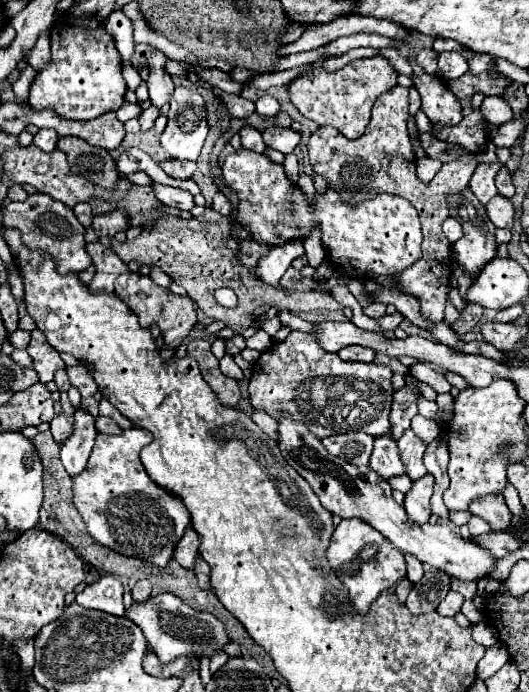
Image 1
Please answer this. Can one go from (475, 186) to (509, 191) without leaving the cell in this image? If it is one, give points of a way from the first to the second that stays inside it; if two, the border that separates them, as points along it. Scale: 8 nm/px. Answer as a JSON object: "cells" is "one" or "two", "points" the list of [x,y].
{"cells":"two","points":[[498,194],[498,189],[495,181],[497,173],[500,169],[500,163]]}

